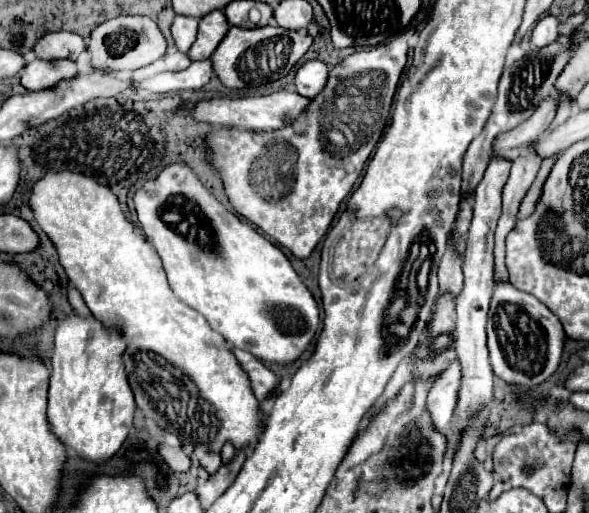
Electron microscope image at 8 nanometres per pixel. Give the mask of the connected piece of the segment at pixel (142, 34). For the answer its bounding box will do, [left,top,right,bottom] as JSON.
[87,16,167,72]

